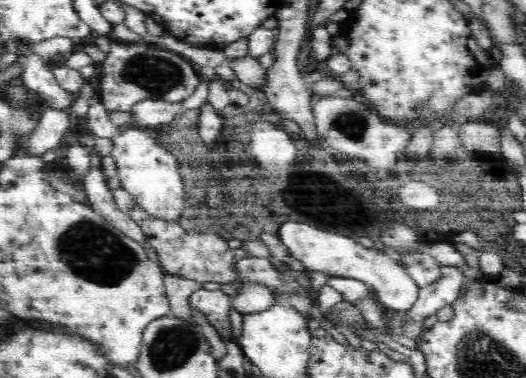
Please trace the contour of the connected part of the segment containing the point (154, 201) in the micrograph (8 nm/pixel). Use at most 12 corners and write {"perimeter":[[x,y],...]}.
{"perimeter":[[143,127],[112,138],[120,187],[145,211],[179,218],[174,155]]}

